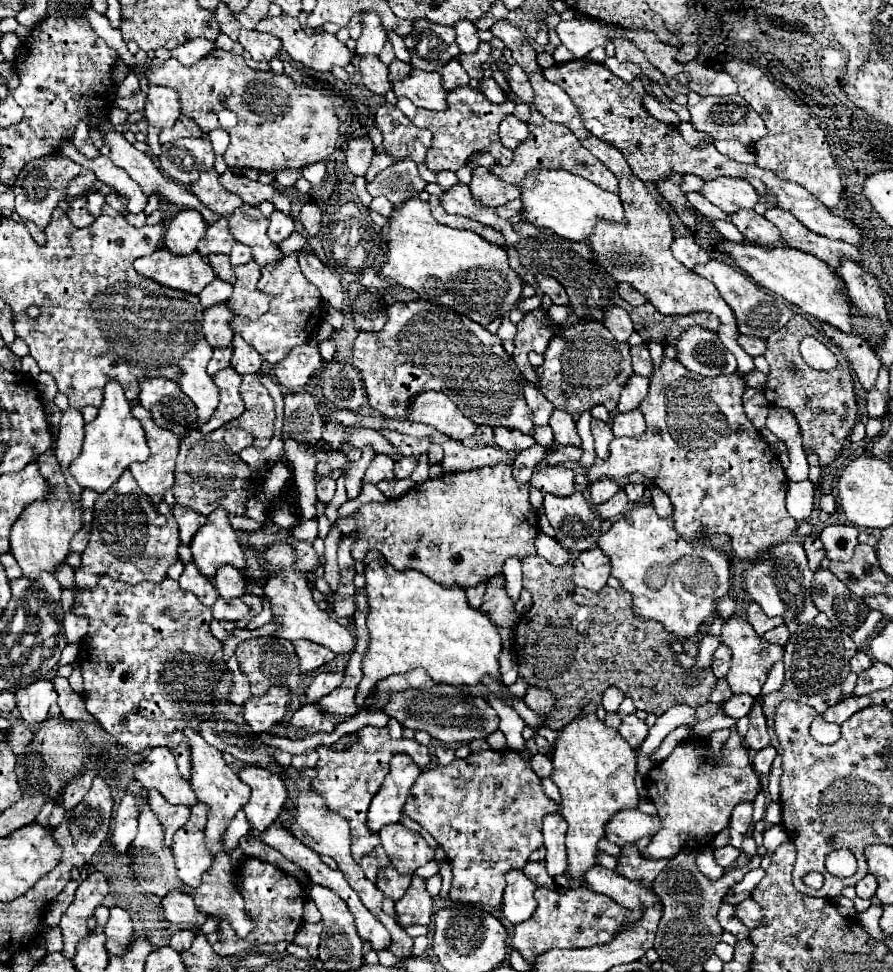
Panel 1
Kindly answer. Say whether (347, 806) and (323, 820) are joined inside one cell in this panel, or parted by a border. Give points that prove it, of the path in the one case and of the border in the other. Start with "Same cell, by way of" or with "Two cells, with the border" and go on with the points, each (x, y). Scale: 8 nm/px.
Two cells, with the border (310, 781), (313, 791), (325, 800), (326, 808), (346, 819), (350, 827), (352, 839)

